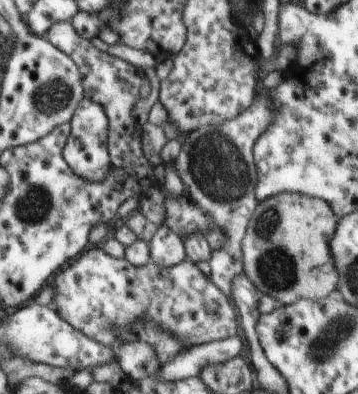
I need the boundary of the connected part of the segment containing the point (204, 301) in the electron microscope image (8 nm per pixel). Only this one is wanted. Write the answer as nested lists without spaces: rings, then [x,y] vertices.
[[[95,246],[57,273],[53,289],[51,307],[71,327],[108,348],[120,343],[114,328],[131,328],[143,317],[173,334],[185,349],[237,336],[238,311],[233,301],[188,258],[173,267],[159,267],[152,261],[135,267]]]

